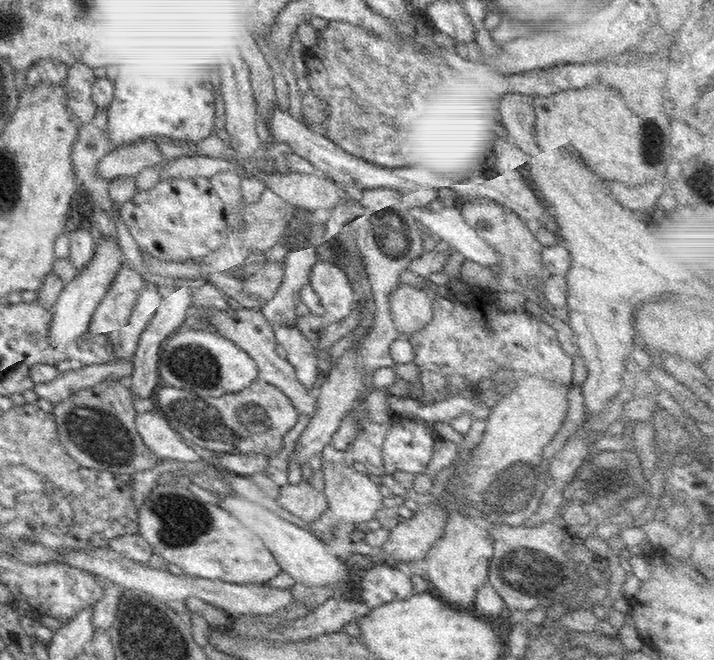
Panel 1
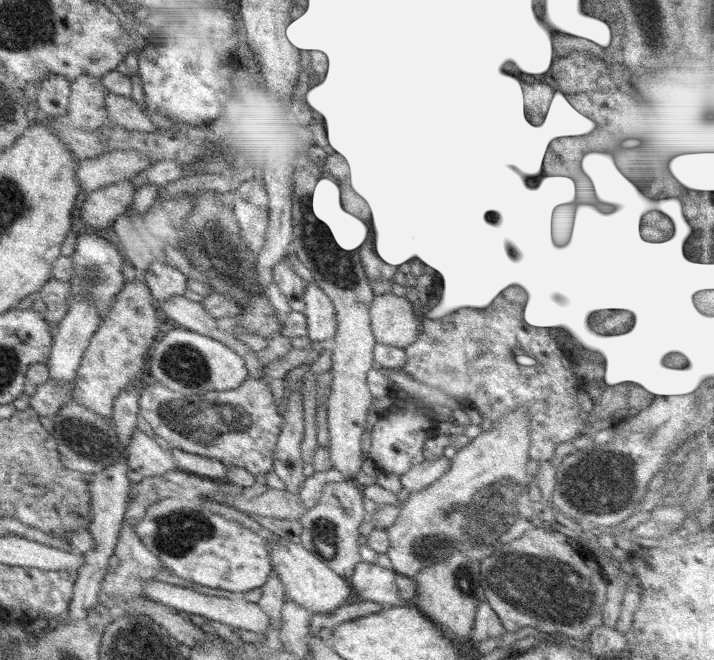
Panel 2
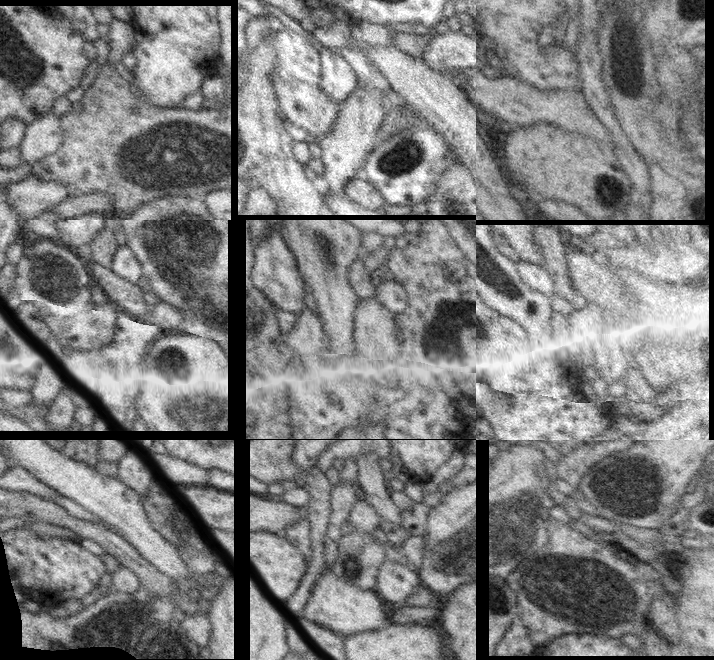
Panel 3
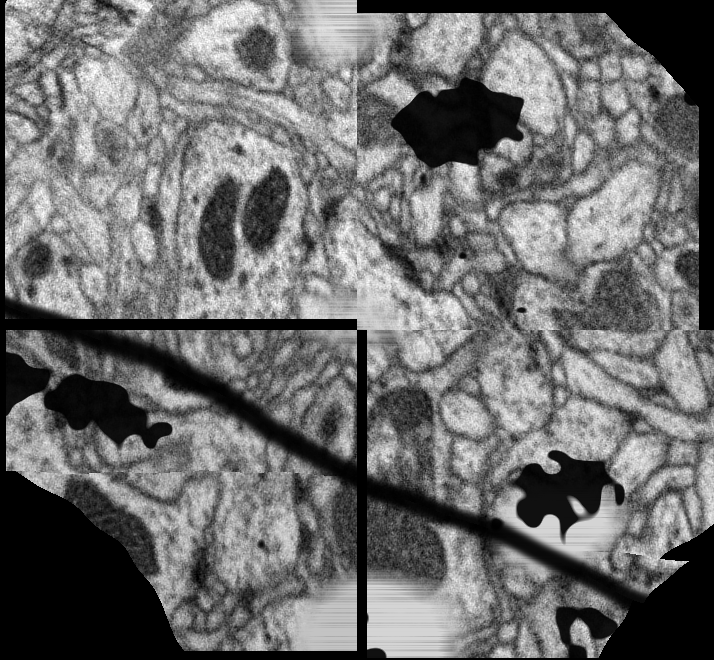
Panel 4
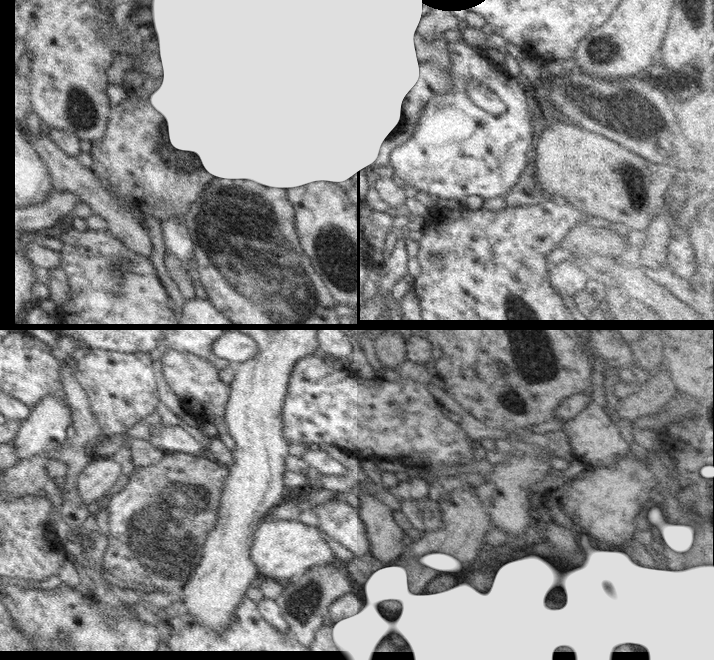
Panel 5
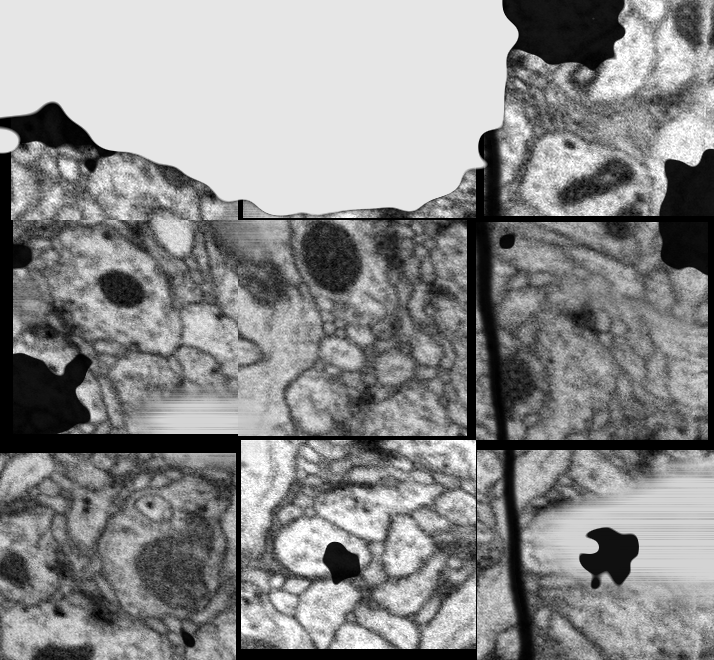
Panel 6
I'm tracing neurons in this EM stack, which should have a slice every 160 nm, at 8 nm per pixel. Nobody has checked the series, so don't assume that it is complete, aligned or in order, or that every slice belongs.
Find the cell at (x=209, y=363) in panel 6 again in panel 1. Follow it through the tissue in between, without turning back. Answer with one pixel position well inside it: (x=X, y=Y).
(x=253, y=422)

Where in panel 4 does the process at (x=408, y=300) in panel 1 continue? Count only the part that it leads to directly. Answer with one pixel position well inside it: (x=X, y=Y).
(x=316, y=314)

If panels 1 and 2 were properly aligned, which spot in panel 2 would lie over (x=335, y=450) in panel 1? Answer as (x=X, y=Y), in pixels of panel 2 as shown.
(x=321, y=456)

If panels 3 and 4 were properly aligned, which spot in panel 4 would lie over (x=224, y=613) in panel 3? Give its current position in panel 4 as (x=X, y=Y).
(x=635, y=219)

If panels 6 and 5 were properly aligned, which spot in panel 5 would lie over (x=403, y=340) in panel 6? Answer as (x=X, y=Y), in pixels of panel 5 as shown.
(x=399, y=336)

